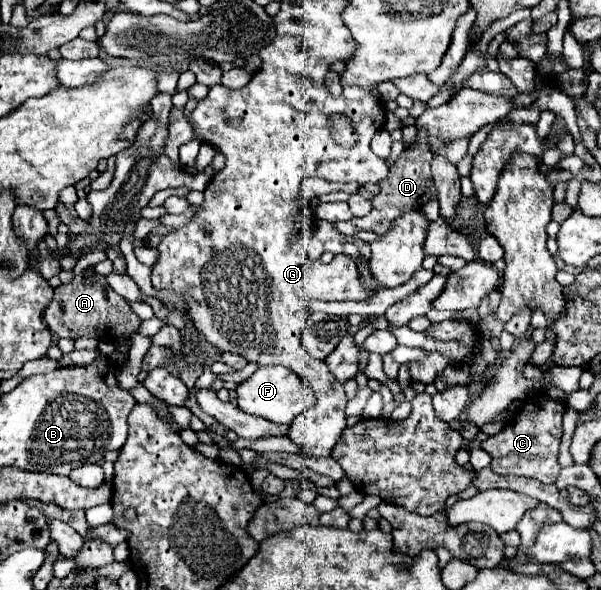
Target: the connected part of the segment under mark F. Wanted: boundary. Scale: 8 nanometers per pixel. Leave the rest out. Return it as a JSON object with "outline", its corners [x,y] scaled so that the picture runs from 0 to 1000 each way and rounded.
{"outline":[[[468,619],[451,622],[431,622],[408,649],[398,649],[394,659],[394,690],[408,700],[438,707],[454,717],[488,717],[488,710],[507,697],[514,686],[521,686],[521,666],[514,666],[514,656],[484,629]]]}

